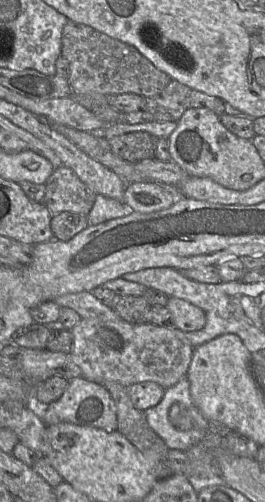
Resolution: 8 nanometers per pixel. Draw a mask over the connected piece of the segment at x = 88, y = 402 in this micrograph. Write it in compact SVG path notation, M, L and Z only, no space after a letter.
M82 376L69 380L62 396L47 406L40 406L38 411L45 425L67 422L83 427L96 427L107 432L117 430L116 408L110 393L103 385Z

